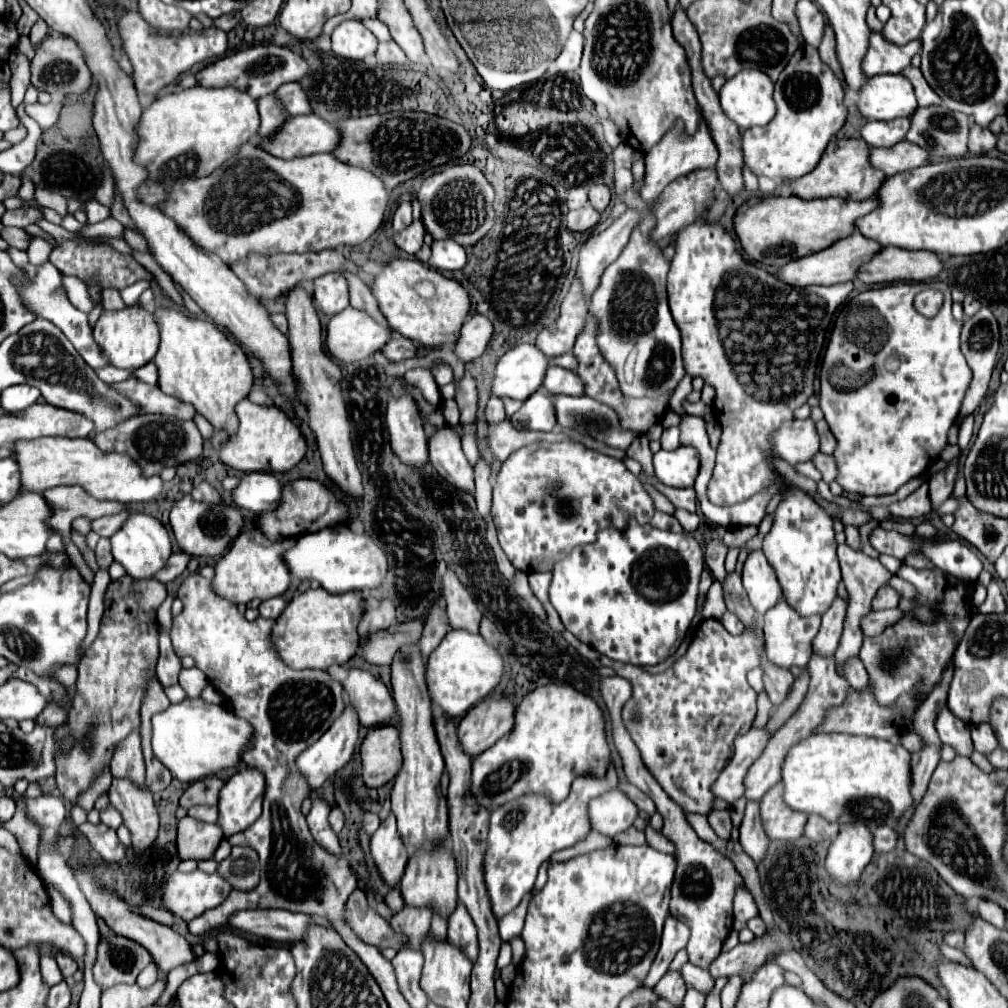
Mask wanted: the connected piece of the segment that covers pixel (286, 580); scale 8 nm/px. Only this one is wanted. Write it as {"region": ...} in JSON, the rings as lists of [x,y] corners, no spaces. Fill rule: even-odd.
{"region":[[[252,527],[248,531],[242,531],[238,535],[238,541],[228,549],[226,557],[218,559],[216,563],[216,577],[214,577],[214,589],[222,597],[230,597],[234,603],[248,603],[250,599],[270,599],[276,595],[282,595],[292,581],[292,573],[284,561],[284,555],[290,547],[296,545],[296,537],[288,537],[282,541],[270,541],[258,527]]]}

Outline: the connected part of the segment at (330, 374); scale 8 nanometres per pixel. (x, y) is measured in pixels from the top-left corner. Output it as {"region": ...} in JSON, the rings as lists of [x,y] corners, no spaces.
{"region":[[[302,283],[294,285],[286,295],[286,319],[288,319],[292,367],[298,383],[298,403],[304,407],[306,421],[316,435],[324,471],[344,491],[348,491],[354,497],[360,497],[360,491],[362,491],[360,471],[356,467],[356,459],[352,451],[348,411],[346,411],[346,401],[342,397],[342,367],[328,355],[328,351],[322,345],[322,323],[314,309],[312,295]]]}

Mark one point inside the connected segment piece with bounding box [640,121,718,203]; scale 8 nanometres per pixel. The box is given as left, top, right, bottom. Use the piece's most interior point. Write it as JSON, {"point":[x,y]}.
{"point":[677,155]}

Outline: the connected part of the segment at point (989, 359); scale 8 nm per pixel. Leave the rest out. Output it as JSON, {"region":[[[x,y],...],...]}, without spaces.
{"region":[[[984,305],[980,307],[980,311],[976,315],[972,315],[970,319],[964,321],[964,327],[962,327],[962,355],[966,357],[974,377],[972,377],[972,383],[970,383],[970,389],[966,391],[966,397],[964,397],[964,403],[962,403],[962,409],[960,409],[960,417],[966,417],[970,413],[974,413],[980,405],[980,401],[984,399],[986,391],[988,391],[988,383],[990,383],[990,377],[992,377],[992,369],[996,365],[996,355],[998,355],[998,345],[1000,345],[1000,333],[998,333],[998,323],[996,323],[996,317],[992,315],[992,311]]]}

